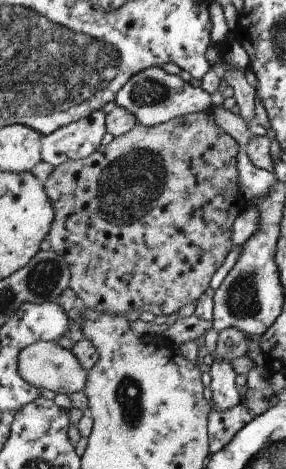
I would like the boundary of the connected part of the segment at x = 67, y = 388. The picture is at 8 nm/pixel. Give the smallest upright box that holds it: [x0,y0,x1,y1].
[19,340,88,396]

